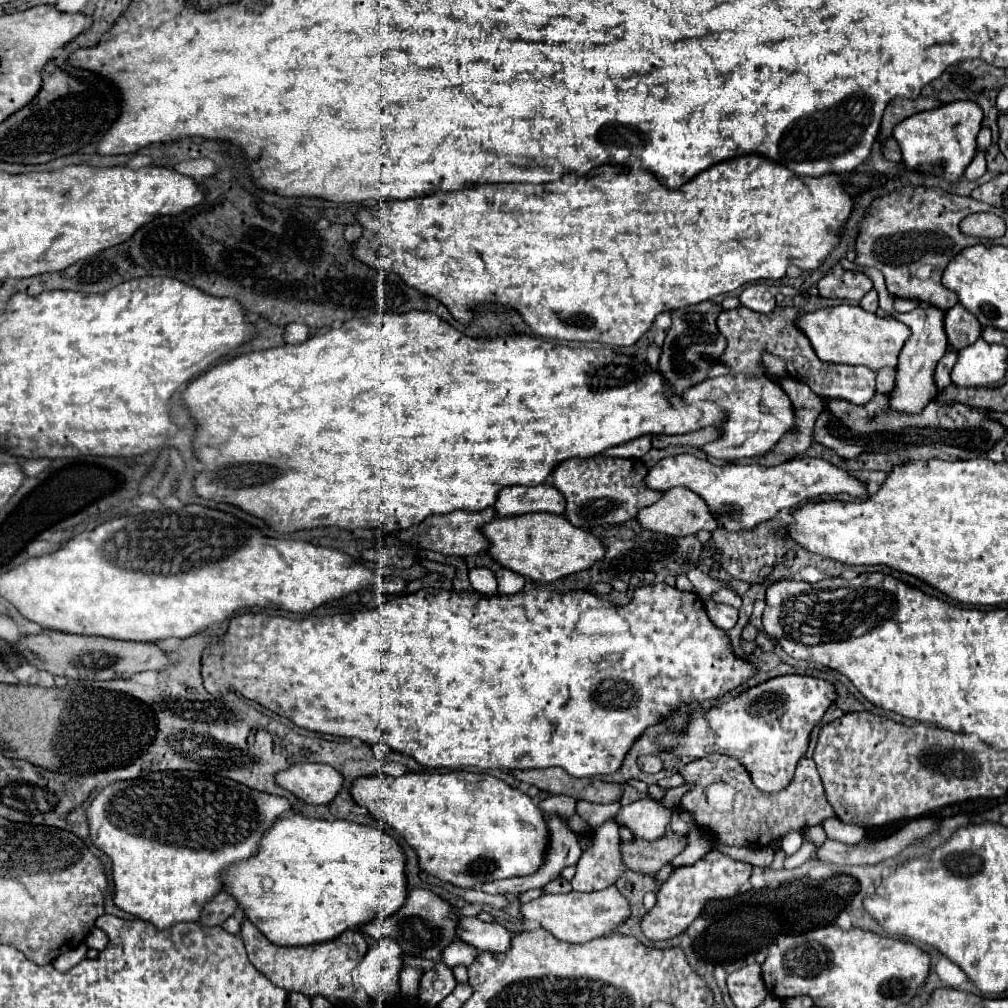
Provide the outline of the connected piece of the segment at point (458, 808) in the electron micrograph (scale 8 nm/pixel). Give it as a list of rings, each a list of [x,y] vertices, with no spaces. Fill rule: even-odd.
[[[471,771],[449,773],[405,773],[401,777],[371,775],[359,777],[351,785],[351,797],[357,805],[367,807],[373,817],[393,827],[419,857],[419,867],[441,881],[455,887],[477,889],[483,883],[531,875],[543,863],[549,829],[539,807],[529,795],[509,787],[505,781]]]

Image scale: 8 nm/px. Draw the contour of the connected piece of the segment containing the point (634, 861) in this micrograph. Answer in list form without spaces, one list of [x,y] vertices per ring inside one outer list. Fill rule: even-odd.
[[[667,831],[665,837],[657,841],[623,841],[621,843],[621,855],[623,861],[631,871],[653,875],[657,873],[665,863],[671,863],[675,855],[679,855],[685,847],[685,837],[673,835],[673,831]]]

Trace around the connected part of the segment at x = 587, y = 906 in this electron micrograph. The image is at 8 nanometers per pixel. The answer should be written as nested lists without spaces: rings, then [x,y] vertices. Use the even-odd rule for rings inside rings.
[[[615,885],[593,891],[593,893],[577,893],[571,891],[567,895],[547,895],[543,893],[539,899],[521,905],[521,915],[527,921],[537,921],[543,929],[551,931],[557,939],[571,941],[571,943],[585,943],[597,937],[611,933],[617,925],[621,925],[629,917],[629,903],[617,891]]]

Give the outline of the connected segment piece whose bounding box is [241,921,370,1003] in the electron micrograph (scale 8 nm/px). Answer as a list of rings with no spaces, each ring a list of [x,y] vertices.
[[[243,921],[241,939],[245,943],[249,961],[255,965],[255,969],[265,973],[265,977],[273,985],[283,987],[289,993],[297,991],[307,997],[321,995],[329,999],[331,1003],[349,1003],[356,994],[356,990],[363,989],[357,981],[357,969],[370,947],[359,931],[349,929],[341,937],[325,943],[317,943],[317,945],[277,947],[269,943],[265,935],[251,921]]]

